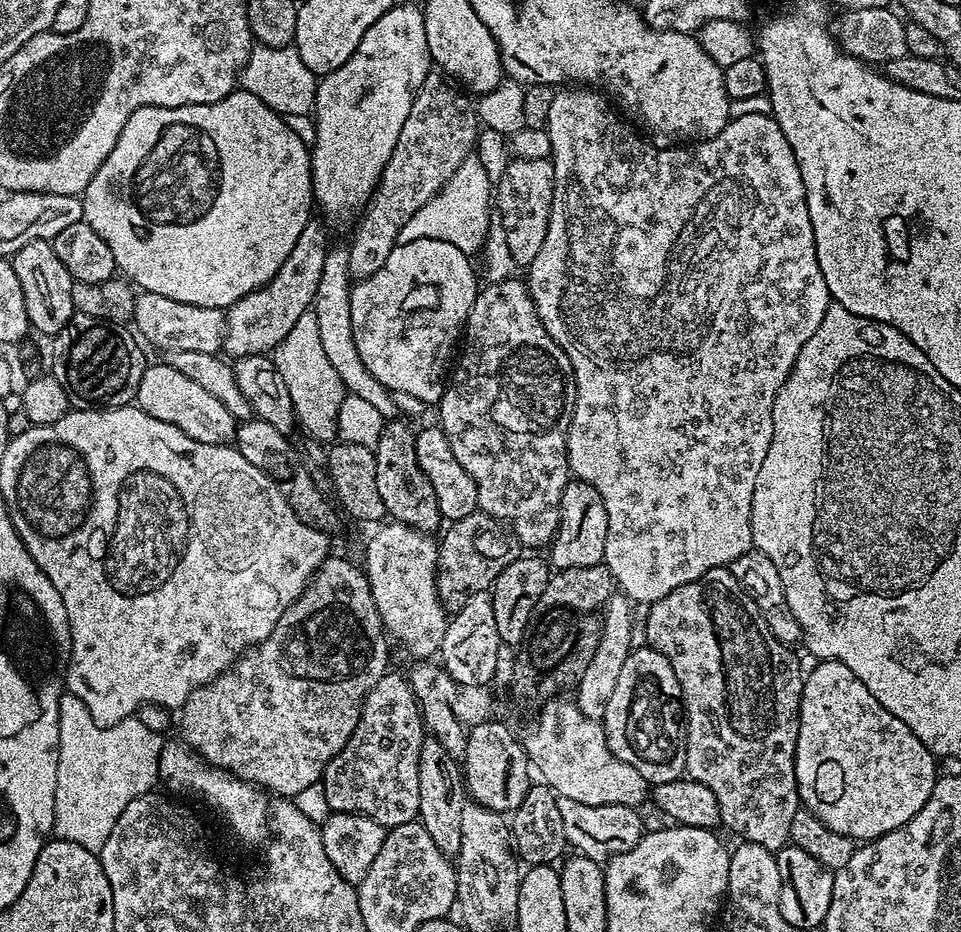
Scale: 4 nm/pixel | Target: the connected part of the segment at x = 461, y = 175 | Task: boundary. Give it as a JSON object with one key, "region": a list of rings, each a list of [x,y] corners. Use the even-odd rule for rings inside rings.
{"region":[[[469,158],[454,170],[452,177],[441,186],[438,194],[406,222],[400,231],[399,243],[414,242],[418,238],[438,238],[438,242],[450,242],[458,250],[469,254],[479,253],[484,247],[488,227],[494,223],[494,185],[482,170],[478,158]]]}

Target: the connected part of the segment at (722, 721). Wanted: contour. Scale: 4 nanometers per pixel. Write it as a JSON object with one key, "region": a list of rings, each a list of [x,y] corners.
{"region":[[[715,568],[702,578],[694,582],[686,582],[686,586],[678,586],[670,590],[660,600],[647,605],[648,617],[644,620],[644,636],[647,647],[658,650],[670,662],[674,674],[678,678],[680,687],[680,698],[682,701],[682,720],[686,725],[684,732],[684,745],[686,746],[686,758],[684,759],[684,771],[687,779],[694,782],[702,782],[702,786],[710,786],[711,793],[718,802],[720,811],[720,824],[728,827],[734,835],[745,844],[757,844],[772,853],[777,853],[781,848],[789,843],[790,821],[794,819],[794,814],[801,811],[802,805],[798,786],[796,785],[796,747],[798,746],[798,726],[800,725],[800,699],[804,689],[805,673],[800,672],[800,660],[795,656],[793,649],[789,645],[778,642],[774,634],[770,634],[770,626],[762,622],[762,614],[758,614],[758,606],[750,602],[750,598],[734,582],[731,571],[728,568]]]}

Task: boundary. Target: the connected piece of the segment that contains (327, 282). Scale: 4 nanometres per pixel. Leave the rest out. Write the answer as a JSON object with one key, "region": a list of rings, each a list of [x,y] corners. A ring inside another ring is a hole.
{"region":[[[344,244],[341,246],[331,245],[327,252],[325,265],[322,268],[322,278],[319,279],[318,290],[312,307],[312,311],[318,320],[322,349],[338,372],[345,391],[349,395],[358,396],[365,399],[366,402],[372,403],[385,418],[385,421],[397,419],[400,413],[392,402],[391,392],[370,374],[365,363],[362,362],[361,355],[358,354],[357,343],[354,342],[353,319],[350,318],[351,285],[348,247]]]}

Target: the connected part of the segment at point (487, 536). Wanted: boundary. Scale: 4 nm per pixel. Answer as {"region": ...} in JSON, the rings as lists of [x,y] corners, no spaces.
{"region":[[[479,510],[461,520],[451,521],[447,527],[443,529],[444,537],[438,540],[436,589],[445,609],[455,614],[466,598],[491,589],[498,574],[522,555],[522,545],[507,527]]]}

